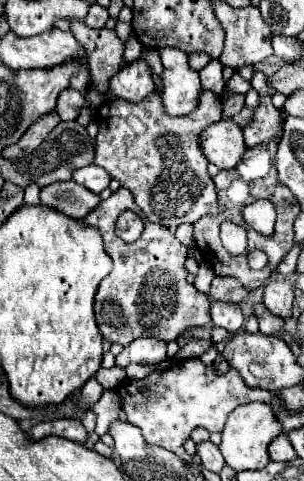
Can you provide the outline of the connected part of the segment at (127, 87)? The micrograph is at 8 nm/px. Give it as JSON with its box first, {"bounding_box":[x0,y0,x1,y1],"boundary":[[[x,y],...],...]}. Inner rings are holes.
{"bounding_box":[110,57,156,101],"boundary":[[[142,57],[132,61],[112,77],[110,91],[126,101],[142,101],[156,91],[152,67]]]}

